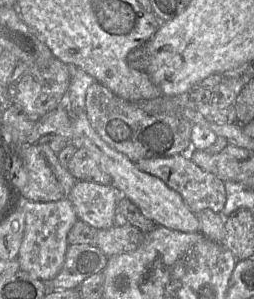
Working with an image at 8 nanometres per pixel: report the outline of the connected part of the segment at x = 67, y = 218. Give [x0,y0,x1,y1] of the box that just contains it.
[17,199,78,283]

